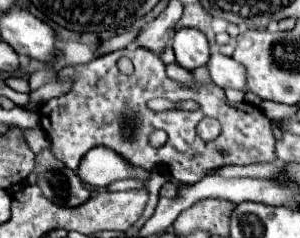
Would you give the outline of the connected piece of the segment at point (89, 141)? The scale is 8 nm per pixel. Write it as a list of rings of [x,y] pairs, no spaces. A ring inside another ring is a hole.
[[[129,45],[121,51],[97,57],[91,63],[63,67],[59,73],[73,79],[73,89],[67,95],[51,99],[39,107],[39,125],[49,137],[49,151],[73,171],[79,167],[81,157],[97,145],[113,149],[133,167],[147,171],[153,171],[155,167],[169,169],[175,179],[185,183],[197,183],[207,177],[207,173],[225,165],[277,161],[271,121],[263,115],[261,109],[253,105],[231,105],[223,89],[209,81],[209,73],[205,73],[205,67],[193,71],[193,77],[199,83],[199,91],[181,87],[165,75],[165,63],[155,53]],[[121,57],[133,61],[135,71],[131,75],[119,71],[117,61]],[[153,97],[165,97],[171,101],[195,99],[199,103],[199,109],[155,113],[147,107],[147,101]],[[203,117],[213,117],[221,123],[221,133],[217,139],[203,141],[197,135],[195,127]],[[153,129],[169,131],[167,143],[159,149],[149,145],[149,135]]]

